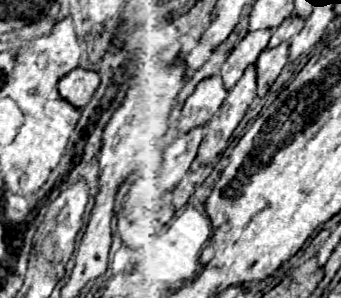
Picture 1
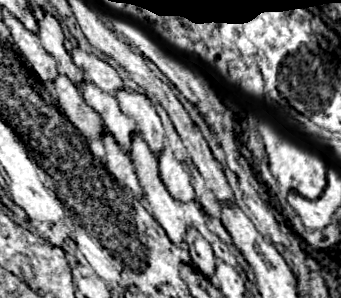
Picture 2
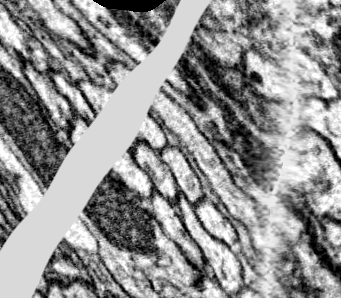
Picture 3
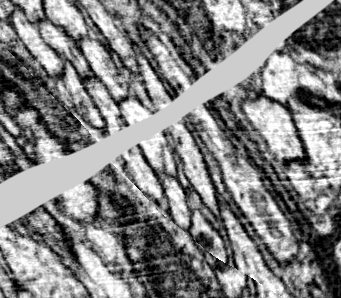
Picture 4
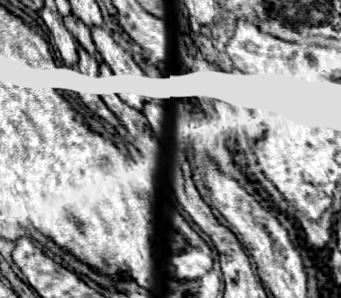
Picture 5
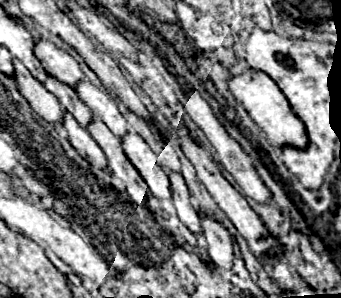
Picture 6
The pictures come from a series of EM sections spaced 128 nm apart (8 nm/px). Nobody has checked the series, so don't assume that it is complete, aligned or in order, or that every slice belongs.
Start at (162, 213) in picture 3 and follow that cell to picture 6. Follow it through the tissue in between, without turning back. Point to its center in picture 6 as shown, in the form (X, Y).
(85, 145)

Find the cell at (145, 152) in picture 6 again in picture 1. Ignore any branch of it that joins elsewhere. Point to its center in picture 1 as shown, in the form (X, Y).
(197, 112)

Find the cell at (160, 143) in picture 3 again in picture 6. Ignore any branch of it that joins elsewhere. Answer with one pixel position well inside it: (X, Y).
(61, 67)

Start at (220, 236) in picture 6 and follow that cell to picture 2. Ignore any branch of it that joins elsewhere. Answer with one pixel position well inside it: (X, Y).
(232, 285)

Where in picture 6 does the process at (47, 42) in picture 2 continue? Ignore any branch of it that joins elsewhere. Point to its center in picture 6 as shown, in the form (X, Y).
(0, 28)

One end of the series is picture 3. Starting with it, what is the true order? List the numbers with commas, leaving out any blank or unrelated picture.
3, 2, 6, 4, 5, 1

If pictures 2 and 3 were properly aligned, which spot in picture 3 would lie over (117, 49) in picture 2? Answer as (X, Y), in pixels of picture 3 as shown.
(120, 63)

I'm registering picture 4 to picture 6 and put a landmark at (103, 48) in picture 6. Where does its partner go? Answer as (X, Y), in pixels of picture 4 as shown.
(120, 28)

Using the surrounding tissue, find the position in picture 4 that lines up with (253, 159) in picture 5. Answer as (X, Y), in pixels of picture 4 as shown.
(268, 147)

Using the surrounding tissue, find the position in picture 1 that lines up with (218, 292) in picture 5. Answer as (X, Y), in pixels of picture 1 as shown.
(110, 273)

